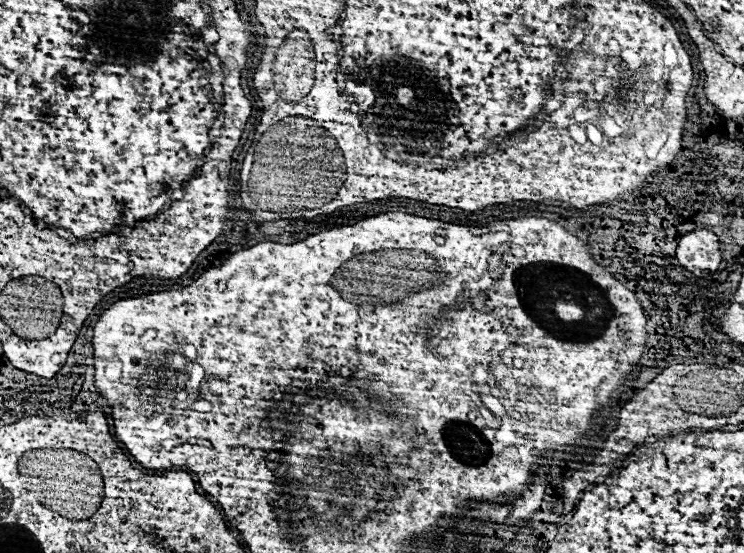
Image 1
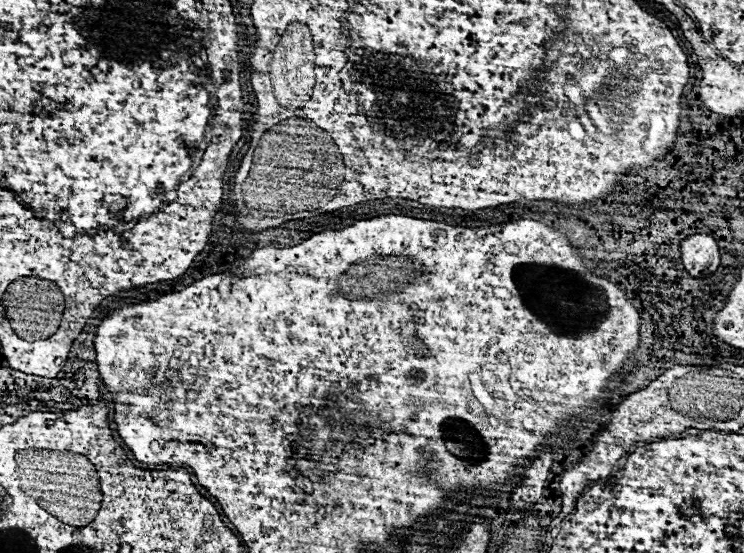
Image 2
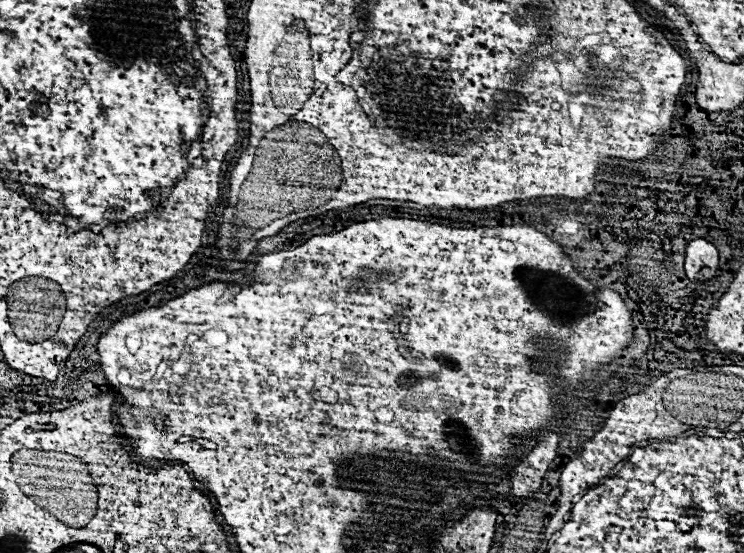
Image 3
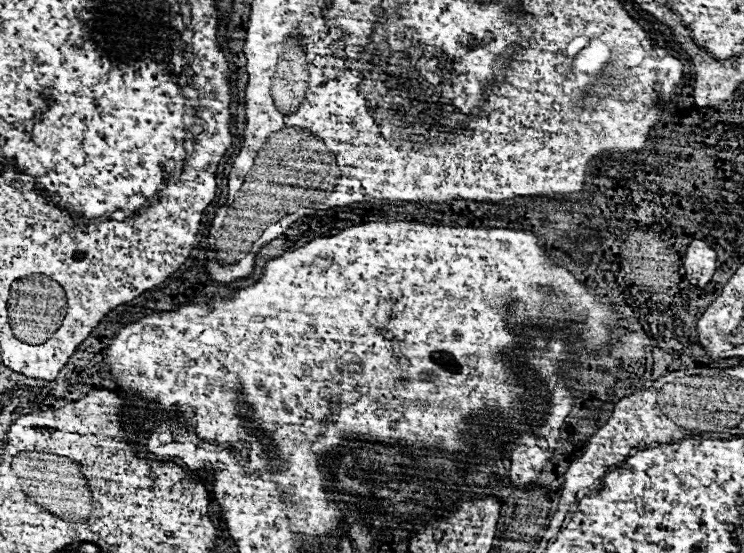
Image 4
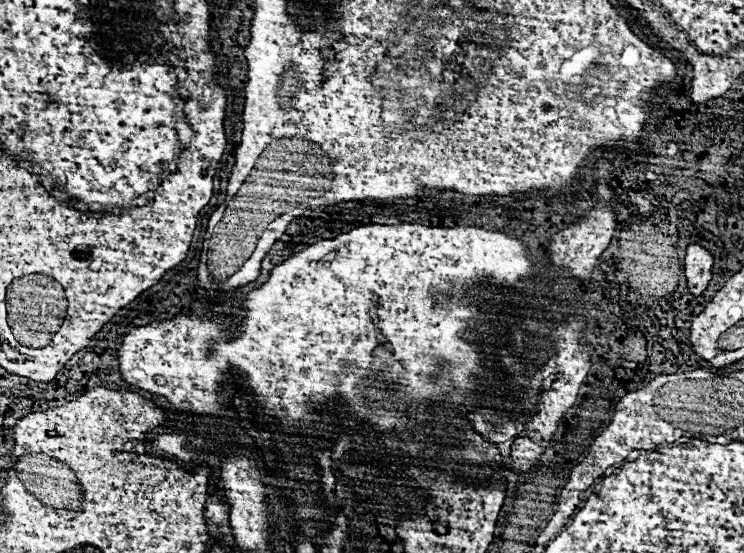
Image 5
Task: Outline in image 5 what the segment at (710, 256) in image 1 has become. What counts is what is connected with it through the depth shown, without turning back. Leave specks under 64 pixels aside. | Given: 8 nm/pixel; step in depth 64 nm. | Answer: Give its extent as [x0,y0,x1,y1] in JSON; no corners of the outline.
[684,244,712,296]

